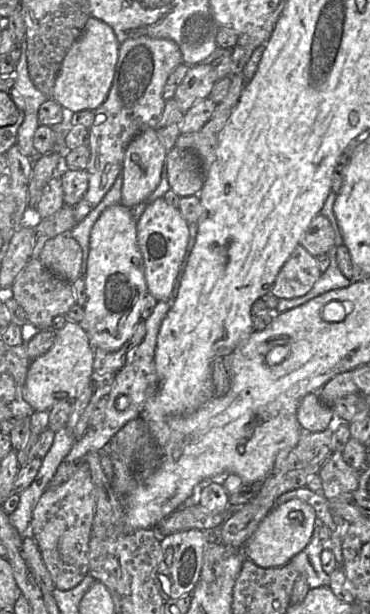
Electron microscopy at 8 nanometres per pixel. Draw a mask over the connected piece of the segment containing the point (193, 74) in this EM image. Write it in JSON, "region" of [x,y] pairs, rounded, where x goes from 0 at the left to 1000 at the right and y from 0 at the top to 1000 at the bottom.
{"region":[[[573,103],[514,107],[470,156],[489,181],[500,186],[530,168],[565,160],[584,134]]]}

